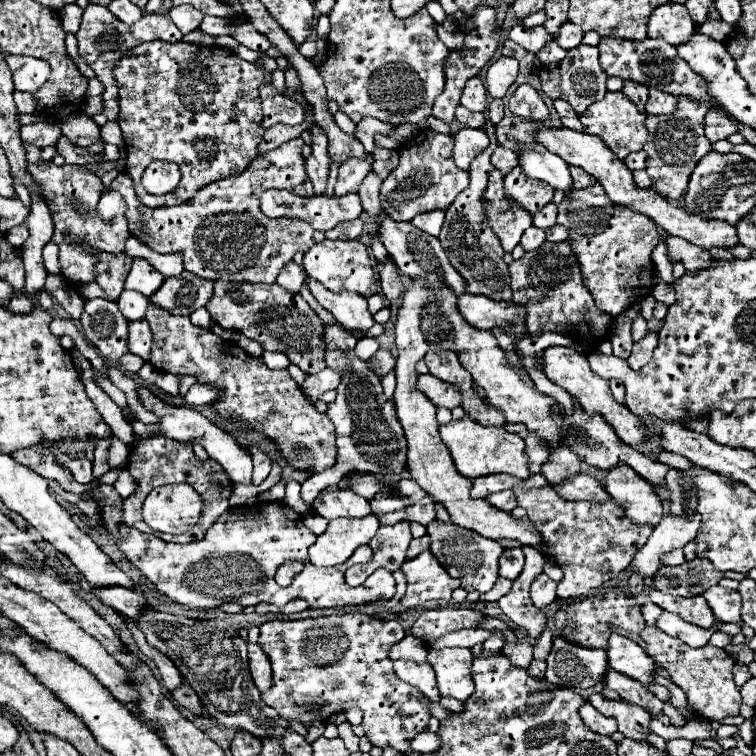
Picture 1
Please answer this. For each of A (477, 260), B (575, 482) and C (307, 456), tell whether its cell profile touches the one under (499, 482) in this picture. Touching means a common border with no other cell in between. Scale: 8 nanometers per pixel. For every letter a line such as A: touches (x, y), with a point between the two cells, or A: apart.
A: apart
B: apart
C: apart

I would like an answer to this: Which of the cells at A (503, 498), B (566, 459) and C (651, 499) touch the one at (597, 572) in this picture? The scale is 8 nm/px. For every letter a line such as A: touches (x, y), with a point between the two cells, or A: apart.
A: touches (515, 496)
B: touches (544, 477)
C: touches (630, 517)

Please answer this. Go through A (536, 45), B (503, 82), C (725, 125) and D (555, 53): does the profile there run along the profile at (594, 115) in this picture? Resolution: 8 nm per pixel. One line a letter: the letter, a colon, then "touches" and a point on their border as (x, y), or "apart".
A: apart
B: apart
C: apart
D: apart

